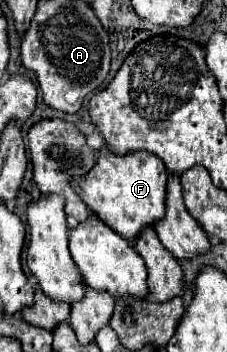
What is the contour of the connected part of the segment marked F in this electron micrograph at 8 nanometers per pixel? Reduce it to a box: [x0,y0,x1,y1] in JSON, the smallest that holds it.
[73,145,167,241]

